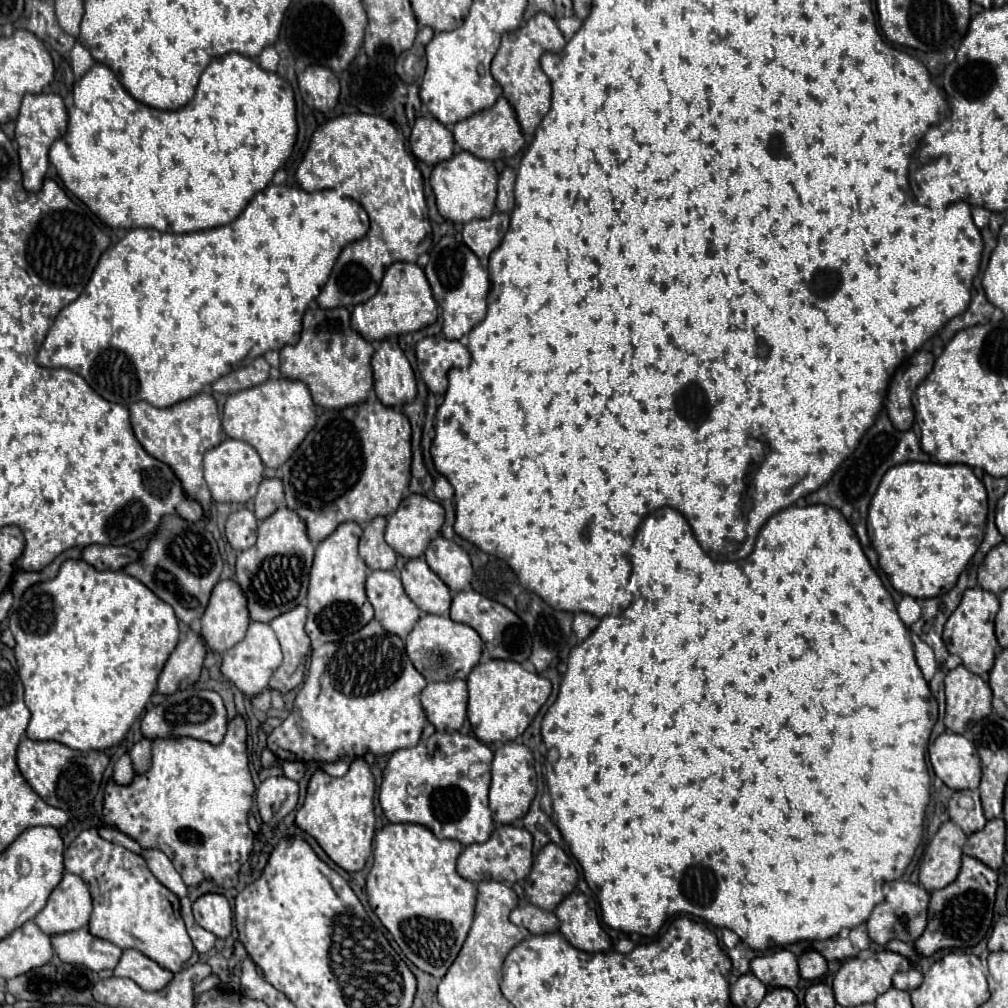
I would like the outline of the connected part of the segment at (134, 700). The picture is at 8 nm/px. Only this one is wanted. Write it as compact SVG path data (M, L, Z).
M71 559L65 561L55 579L43 581L35 587L27 589L27 593L23 595L23 609L9 615L9 629L15 637L15 659L19 665L19 677L21 677L23 687L25 687L25 705L31 711L27 737L33 741L59 741L71 749L77 749L77 751L91 751L91 749L101 751L101 749L109 749L113 745L119 745L123 741L125 733L129 731L129 727L135 723L135 719L145 711L145 705L149 703L149 699L155 691L157 677L179 641L179 625L177 623L179 621L175 617L173 607L167 605L165 601L161 601L141 581L127 575L125 571L95 571L91 565L87 565L81 559L79 561L71 561Z

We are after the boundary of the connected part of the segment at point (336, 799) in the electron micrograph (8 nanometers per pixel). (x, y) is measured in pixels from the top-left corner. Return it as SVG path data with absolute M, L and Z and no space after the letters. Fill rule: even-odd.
M363 757L353 759L343 777L331 777L317 769L309 779L305 803L297 811L295 823L311 835L341 869L347 873L361 871L371 855L375 836L374 799L375 780Z

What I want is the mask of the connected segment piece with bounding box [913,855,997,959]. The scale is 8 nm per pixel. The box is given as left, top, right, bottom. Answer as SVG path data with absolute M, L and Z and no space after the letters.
M963 857L957 879L931 893L927 909L927 927L923 935L913 943L915 953L921 959L931 957L939 949L969 949L977 945L989 931L993 921L993 903L997 889L997 873L973 857Z

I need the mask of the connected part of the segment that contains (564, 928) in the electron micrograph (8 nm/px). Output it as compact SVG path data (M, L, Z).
M571 893L555 911L563 937L577 949L587 953L599 953L611 949L611 939L599 925L599 915L591 909L589 899L583 893Z

